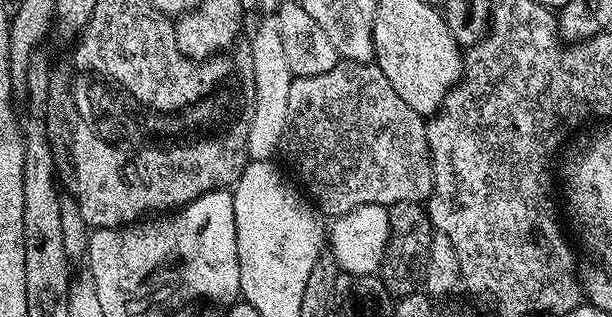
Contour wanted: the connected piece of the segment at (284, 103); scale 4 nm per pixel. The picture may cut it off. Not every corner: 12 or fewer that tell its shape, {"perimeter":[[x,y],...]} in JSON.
{"perimeter":[[273,17],[249,39],[255,104],[247,153],[283,145],[293,78]]}

